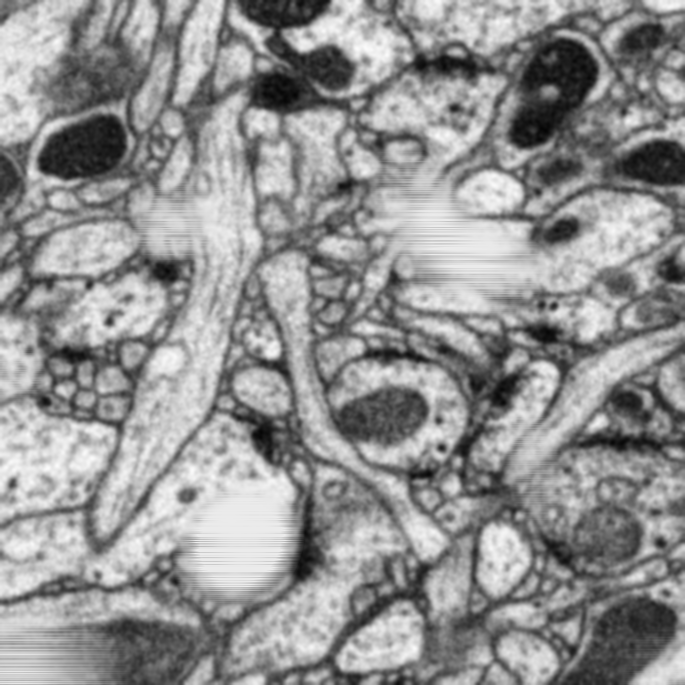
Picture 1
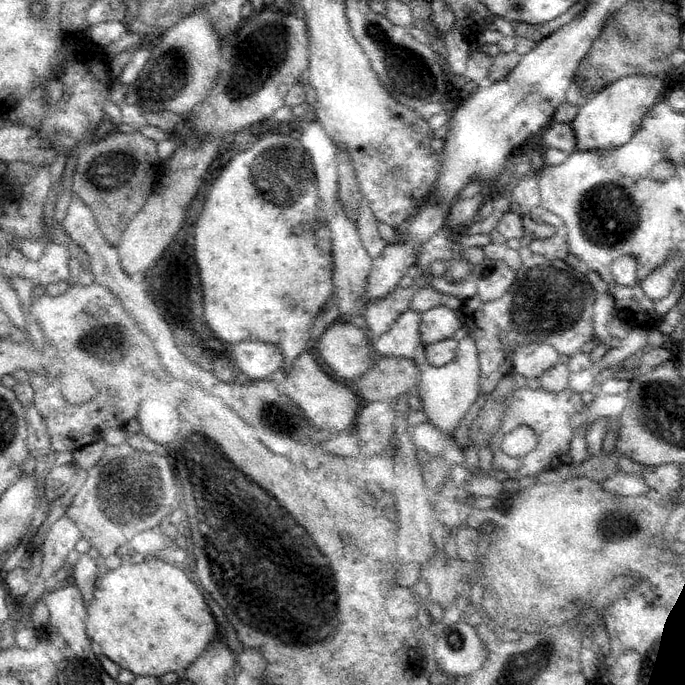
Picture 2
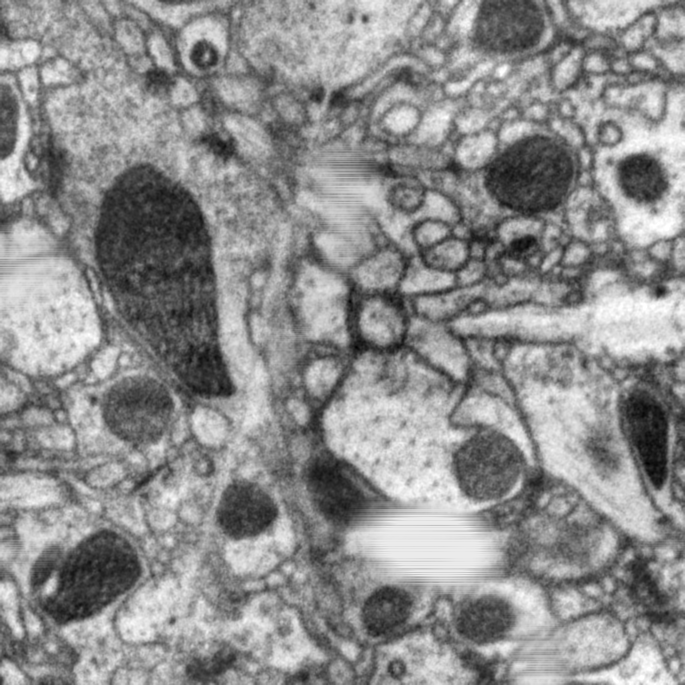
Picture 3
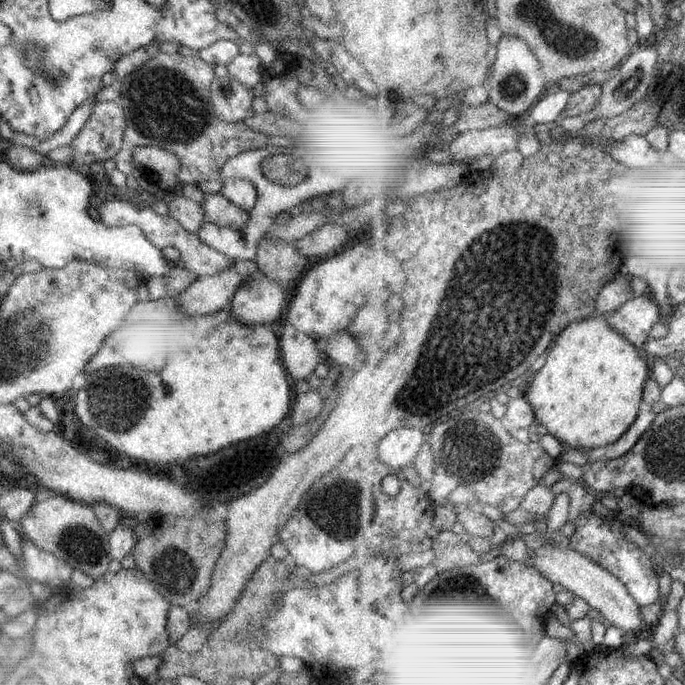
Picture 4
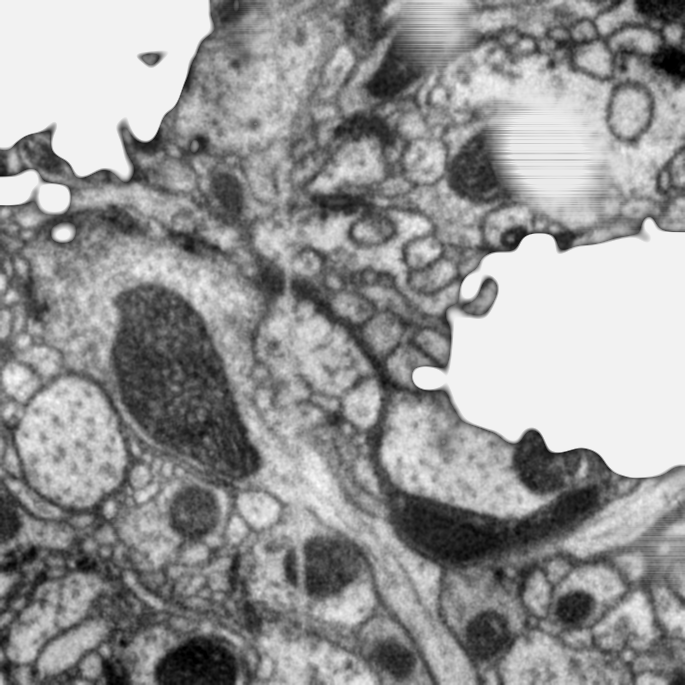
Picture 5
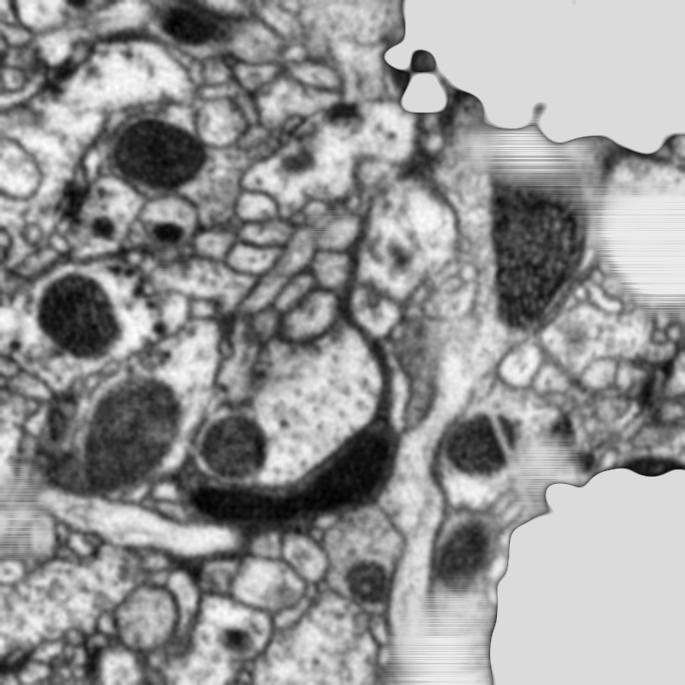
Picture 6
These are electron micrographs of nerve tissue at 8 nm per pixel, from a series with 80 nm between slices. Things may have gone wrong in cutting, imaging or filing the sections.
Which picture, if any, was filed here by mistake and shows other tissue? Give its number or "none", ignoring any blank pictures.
1

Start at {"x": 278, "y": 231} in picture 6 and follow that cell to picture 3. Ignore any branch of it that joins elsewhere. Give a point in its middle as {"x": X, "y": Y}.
{"x": 452, "y": 254}

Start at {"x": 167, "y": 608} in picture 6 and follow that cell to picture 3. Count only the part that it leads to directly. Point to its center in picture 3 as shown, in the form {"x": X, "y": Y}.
{"x": 598, "y": 640}

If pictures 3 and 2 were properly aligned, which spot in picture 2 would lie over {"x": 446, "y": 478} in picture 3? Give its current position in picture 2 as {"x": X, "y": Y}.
{"x": 249, "y": 201}

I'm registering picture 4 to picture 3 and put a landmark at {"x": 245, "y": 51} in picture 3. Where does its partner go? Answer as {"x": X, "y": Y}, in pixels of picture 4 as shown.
{"x": 473, "y": 76}

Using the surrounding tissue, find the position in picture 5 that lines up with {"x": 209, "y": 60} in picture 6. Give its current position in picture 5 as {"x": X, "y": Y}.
{"x": 401, "y": 98}

